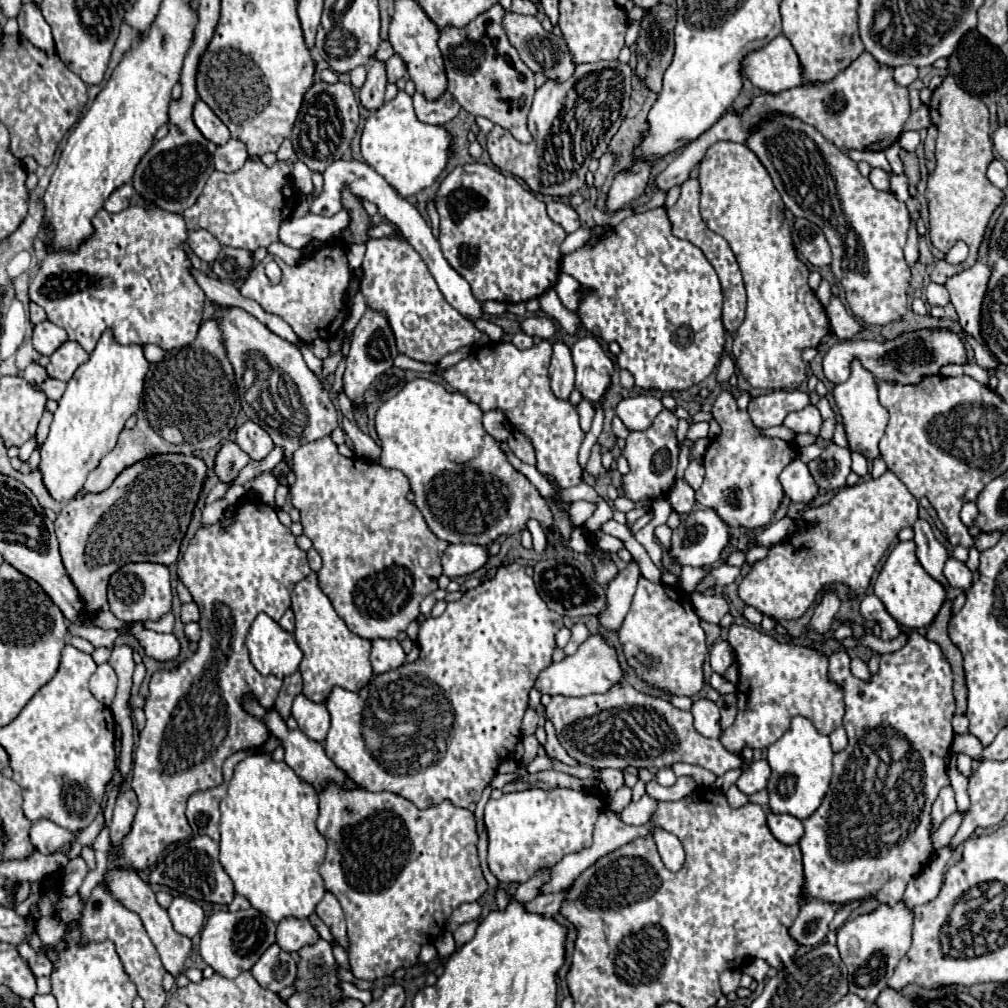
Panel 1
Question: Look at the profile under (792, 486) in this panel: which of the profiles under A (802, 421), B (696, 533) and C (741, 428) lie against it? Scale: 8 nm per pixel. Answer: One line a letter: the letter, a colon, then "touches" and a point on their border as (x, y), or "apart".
A: apart
B: apart
C: touches (780, 473)

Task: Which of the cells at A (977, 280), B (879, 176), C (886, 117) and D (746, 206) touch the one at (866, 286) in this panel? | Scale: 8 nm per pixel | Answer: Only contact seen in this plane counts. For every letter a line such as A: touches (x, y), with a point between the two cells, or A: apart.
A: apart
B: touches (875, 187)
C: touches (801, 121)
D: touches (767, 173)

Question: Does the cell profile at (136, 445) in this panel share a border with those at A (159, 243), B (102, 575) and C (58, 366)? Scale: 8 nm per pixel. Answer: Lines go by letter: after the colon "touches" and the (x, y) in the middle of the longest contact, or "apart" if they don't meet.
A: touches (188, 343)
B: touches (132, 465)
C: apart

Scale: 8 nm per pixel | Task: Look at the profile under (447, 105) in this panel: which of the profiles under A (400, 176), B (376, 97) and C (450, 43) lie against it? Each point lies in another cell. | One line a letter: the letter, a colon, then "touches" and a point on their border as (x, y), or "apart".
A: touches (417, 116)
B: apart
C: touches (454, 98)

